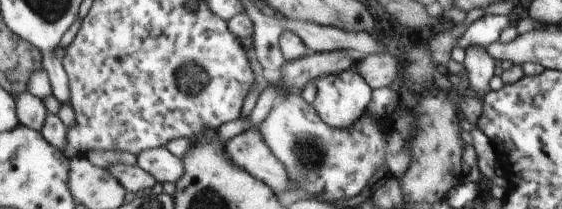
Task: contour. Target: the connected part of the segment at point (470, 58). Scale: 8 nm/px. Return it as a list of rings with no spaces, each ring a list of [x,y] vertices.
[[[472,46],[465,50],[463,68],[468,75],[468,87],[478,97],[482,97],[488,90],[488,80],[494,72],[492,58],[483,50],[483,47]]]

